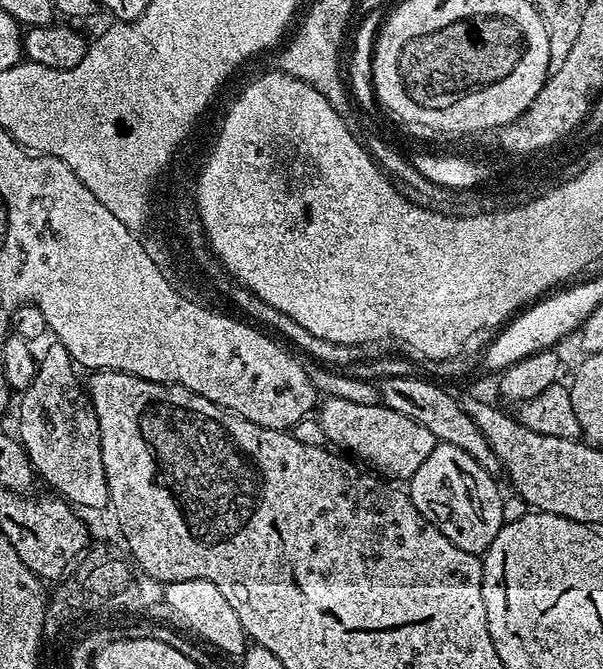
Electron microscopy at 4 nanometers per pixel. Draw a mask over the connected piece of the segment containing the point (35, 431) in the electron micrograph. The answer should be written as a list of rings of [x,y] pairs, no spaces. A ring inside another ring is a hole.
[[[58,342],[39,359],[34,382],[19,397],[17,437],[27,452],[35,473],[54,488],[63,499],[75,507],[90,510],[109,507],[109,484],[106,482],[105,466],[102,461],[101,434],[98,430],[96,411],[83,385],[76,378],[76,366],[72,356]]]

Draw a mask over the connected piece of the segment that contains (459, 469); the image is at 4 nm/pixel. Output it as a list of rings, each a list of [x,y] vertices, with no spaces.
[[[437,443],[436,449],[418,466],[406,491],[414,506],[434,525],[454,546],[467,552],[482,554],[494,542],[500,527],[506,523],[504,500],[500,488],[492,481],[493,473],[466,454],[458,446]]]

